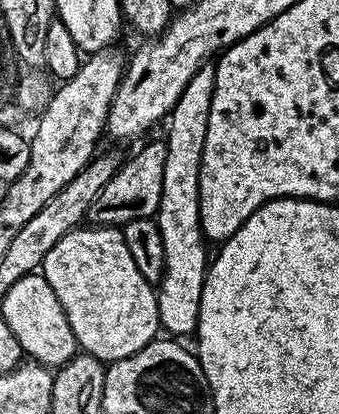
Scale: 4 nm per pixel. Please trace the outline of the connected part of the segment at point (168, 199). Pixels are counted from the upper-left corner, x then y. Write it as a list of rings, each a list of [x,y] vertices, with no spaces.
[[[207,62],[187,81],[187,89],[175,101],[167,116],[169,132],[163,136],[165,160],[163,161],[163,193],[155,216],[159,233],[163,237],[165,272],[156,284],[159,321],[170,336],[192,336],[197,330],[199,305],[203,297],[205,272],[211,262],[205,256],[207,240],[201,231],[199,217],[199,169],[203,161],[203,141],[207,141],[207,121],[211,117],[211,97],[215,93],[216,66]]]

